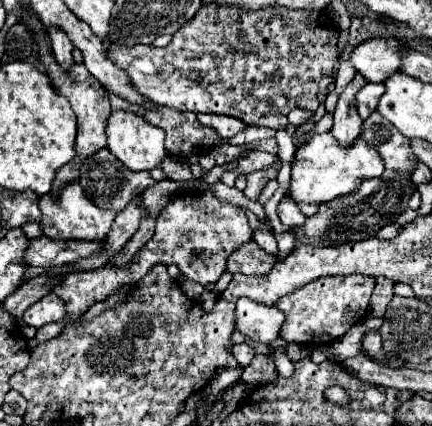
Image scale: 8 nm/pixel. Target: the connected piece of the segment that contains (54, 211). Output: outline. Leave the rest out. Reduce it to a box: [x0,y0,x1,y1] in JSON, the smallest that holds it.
[39,183,115,241]

